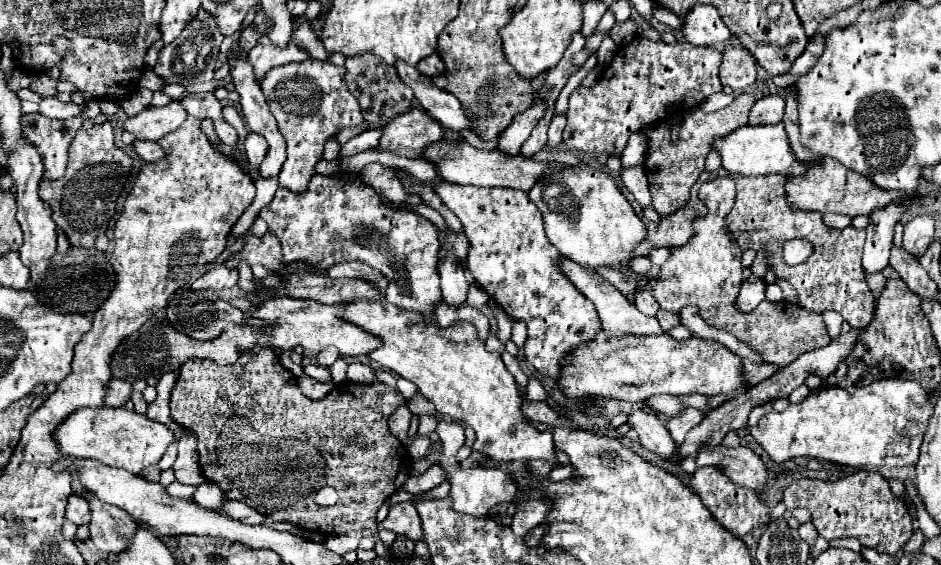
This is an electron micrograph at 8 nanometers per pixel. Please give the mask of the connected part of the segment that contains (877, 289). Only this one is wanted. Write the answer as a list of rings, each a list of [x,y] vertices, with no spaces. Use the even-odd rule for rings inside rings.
[[[865,273],[865,281],[867,281],[869,289],[873,291],[873,295],[879,297],[879,293],[883,291],[883,285],[885,285],[883,273]]]

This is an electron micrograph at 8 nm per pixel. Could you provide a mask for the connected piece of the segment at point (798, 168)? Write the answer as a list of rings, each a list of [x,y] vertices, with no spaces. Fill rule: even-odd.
[[[783,123],[777,125],[743,125],[741,129],[735,129],[735,133],[729,133],[725,137],[719,137],[713,145],[713,151],[719,153],[723,167],[729,173],[741,173],[741,175],[785,175],[795,165],[795,175],[805,173],[805,167],[793,159]]]

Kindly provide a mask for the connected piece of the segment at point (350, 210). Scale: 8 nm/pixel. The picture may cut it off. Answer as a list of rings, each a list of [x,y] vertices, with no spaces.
[[[315,173],[307,191],[291,193],[283,187],[277,189],[273,201],[259,211],[259,217],[269,225],[271,233],[281,239],[283,247],[283,263],[291,261],[307,261],[321,269],[327,269],[333,263],[341,261],[363,261],[373,269],[381,271],[389,279],[389,287],[385,291],[385,301],[411,309],[423,317],[425,323],[433,321],[433,309],[443,301],[439,279],[437,277],[437,261],[439,261],[439,241],[437,229],[431,221],[411,211],[395,211],[387,207],[375,193],[373,187],[365,185],[357,173],[335,173],[335,175],[319,175]]]

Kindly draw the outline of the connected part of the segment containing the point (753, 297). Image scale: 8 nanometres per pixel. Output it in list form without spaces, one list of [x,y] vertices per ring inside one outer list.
[[[751,275],[749,279],[745,279],[741,285],[741,293],[737,297],[737,307],[741,311],[753,311],[765,299],[765,287],[767,283],[761,277]]]

